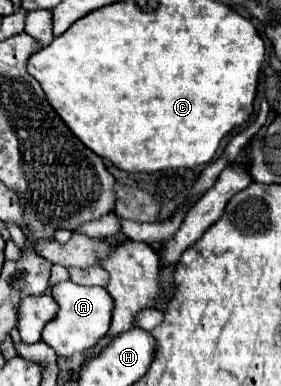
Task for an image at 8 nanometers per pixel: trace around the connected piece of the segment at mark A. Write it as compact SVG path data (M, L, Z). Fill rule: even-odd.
M61 281L53 287L53 297L59 303L59 313L43 329L43 341L55 349L57 355L71 357L93 347L97 339L107 335L113 313L113 299L103 287L83 287L73 281Z

